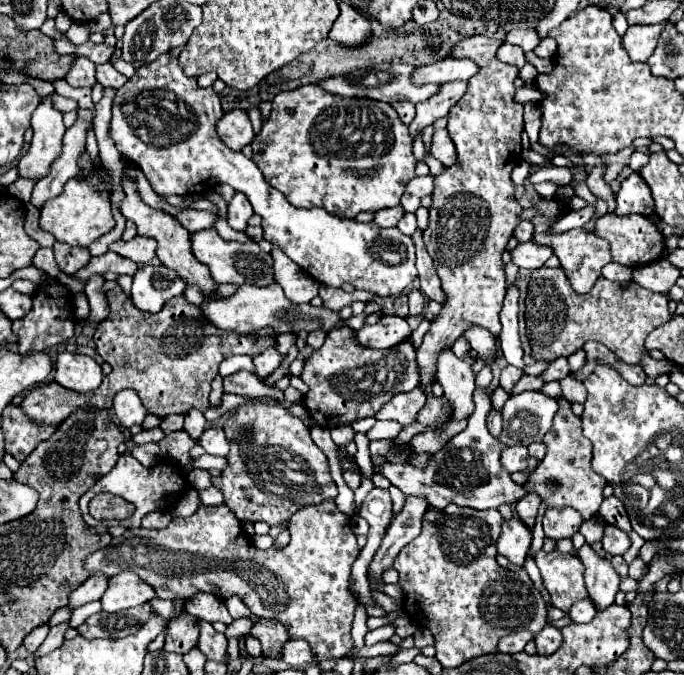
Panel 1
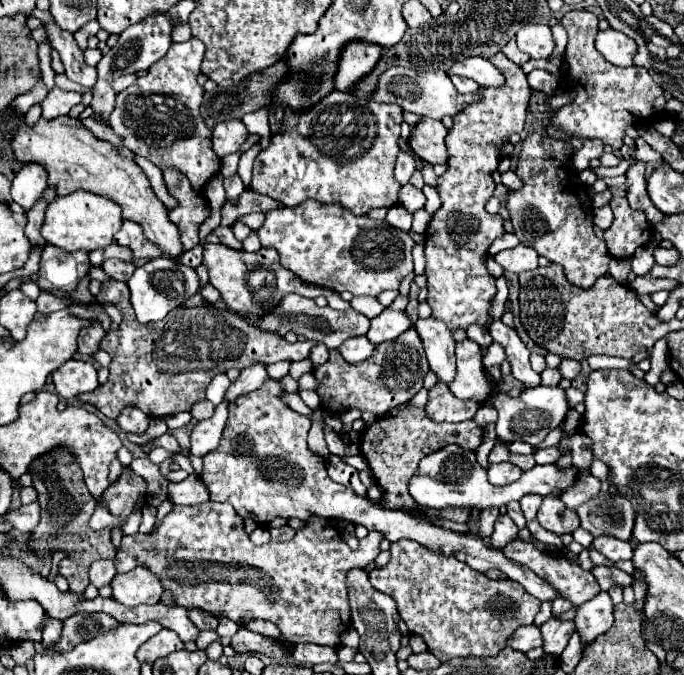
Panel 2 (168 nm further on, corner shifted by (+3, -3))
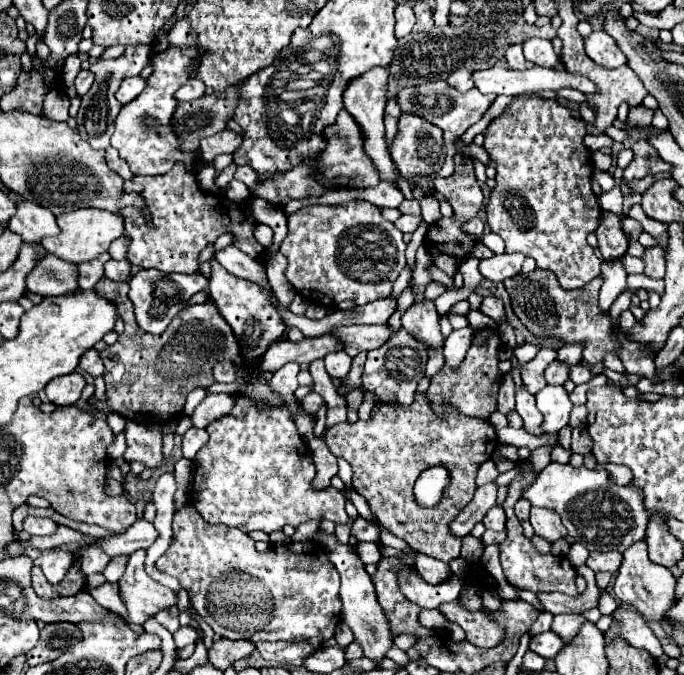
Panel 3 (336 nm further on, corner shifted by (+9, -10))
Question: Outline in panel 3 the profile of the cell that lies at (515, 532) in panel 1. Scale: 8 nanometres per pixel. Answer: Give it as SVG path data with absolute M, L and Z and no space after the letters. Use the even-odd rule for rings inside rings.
M495 503L495 505L487 511L487 515L485 515L485 519L483 519L483 525L485 525L487 529L493 529L493 531L505 531L505 513L503 513L503 507Z

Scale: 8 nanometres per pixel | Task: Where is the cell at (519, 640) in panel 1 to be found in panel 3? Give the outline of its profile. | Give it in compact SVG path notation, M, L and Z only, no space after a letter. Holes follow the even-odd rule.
M547 631L547 633L537 635L535 639L531 639L529 649L535 651L535 653L539 653L539 655L545 657L545 659L555 659L555 657L559 655L559 651L561 651L565 645L567 645L567 643L565 643L563 639L559 639L557 633Z

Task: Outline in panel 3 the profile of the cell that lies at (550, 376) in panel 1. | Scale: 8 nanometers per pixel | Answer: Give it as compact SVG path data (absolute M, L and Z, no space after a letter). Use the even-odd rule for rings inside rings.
M579 363L575 367L571 367L571 375L569 379L575 383L575 385L581 385L581 383L587 383L589 379L593 379L597 375L597 371L585 363Z

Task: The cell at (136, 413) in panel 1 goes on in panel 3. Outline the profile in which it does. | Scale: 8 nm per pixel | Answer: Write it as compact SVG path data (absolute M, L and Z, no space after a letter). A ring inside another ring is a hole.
M127 421L127 427L125 427L125 437L127 437L127 451L123 453L125 461L139 461L143 463L145 467L163 467L167 463L165 455L163 455L163 431L162 428L168 424L155 424L153 427L145 427L141 423L135 423L135 421Z

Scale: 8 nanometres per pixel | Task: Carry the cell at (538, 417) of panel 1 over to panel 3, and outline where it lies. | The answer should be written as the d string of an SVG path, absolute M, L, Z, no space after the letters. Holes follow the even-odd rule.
M547 385L537 393L537 407L543 413L543 431L557 433L569 423L573 403L569 393L561 385Z

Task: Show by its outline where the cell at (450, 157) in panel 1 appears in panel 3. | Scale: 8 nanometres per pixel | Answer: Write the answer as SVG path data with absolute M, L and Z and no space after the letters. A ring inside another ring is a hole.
M401 113L397 123L397 135L389 147L391 157L395 161L395 167L399 169L401 177L413 179L417 175L431 175L437 173L445 163L445 145L443 145L443 131L435 127L433 123L427 123L427 119L413 115L413 113Z

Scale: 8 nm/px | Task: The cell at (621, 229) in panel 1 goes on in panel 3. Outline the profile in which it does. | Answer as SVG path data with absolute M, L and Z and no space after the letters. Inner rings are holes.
M605 213L601 225L595 233L599 239L599 251L605 261L621 259L625 255L629 241L621 229L621 217L617 217L613 213Z

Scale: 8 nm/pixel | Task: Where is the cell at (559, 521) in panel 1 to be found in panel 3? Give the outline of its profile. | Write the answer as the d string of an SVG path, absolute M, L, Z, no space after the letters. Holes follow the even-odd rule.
M531 507L531 525L535 529L535 535L547 539L549 543L561 539L567 535L567 529L561 523L561 517L545 507Z

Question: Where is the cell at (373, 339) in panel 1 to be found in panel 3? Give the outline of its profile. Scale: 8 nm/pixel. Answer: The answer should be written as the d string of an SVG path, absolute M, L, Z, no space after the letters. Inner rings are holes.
M345 351L329 353L323 361L325 361L325 369L331 375L331 379L343 379L351 369L351 357L345 355Z

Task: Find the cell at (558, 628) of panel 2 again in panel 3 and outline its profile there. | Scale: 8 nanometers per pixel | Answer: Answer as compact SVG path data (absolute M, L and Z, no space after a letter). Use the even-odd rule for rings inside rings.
M563 613L563 615L553 617L553 627L551 629L557 635L561 635L563 639L571 641L579 633L583 623L587 623L587 619L581 613Z

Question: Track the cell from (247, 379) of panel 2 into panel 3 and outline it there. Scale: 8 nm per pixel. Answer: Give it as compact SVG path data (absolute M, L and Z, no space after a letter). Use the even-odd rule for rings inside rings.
M219 393L219 395L207 395L197 409L191 413L191 421L193 427L207 427L209 423L213 423L215 419L227 415L227 411L231 411L231 403L235 403L235 397L229 393Z

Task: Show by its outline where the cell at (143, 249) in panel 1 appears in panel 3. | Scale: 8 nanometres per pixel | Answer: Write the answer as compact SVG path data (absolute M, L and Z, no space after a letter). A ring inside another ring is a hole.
M103 253L99 255L97 259L93 261L85 261L85 263L79 263L77 265L77 271L79 271L79 287L83 289L93 289L95 283L103 277L103 265L109 261L109 253Z

